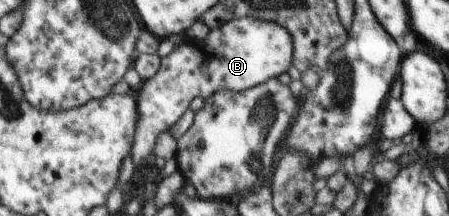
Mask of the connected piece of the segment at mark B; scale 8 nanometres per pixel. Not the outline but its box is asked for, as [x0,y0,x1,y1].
[124,16,294,200]

